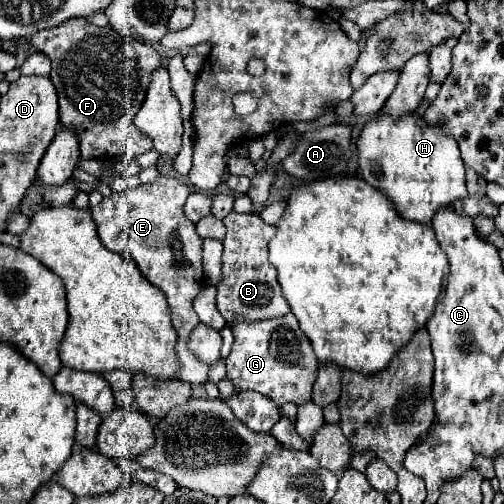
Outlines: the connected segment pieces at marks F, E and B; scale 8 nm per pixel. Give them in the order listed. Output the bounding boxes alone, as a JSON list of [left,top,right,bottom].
[[31,17,161,159],[91,175,209,383],[217,211,291,325]]

